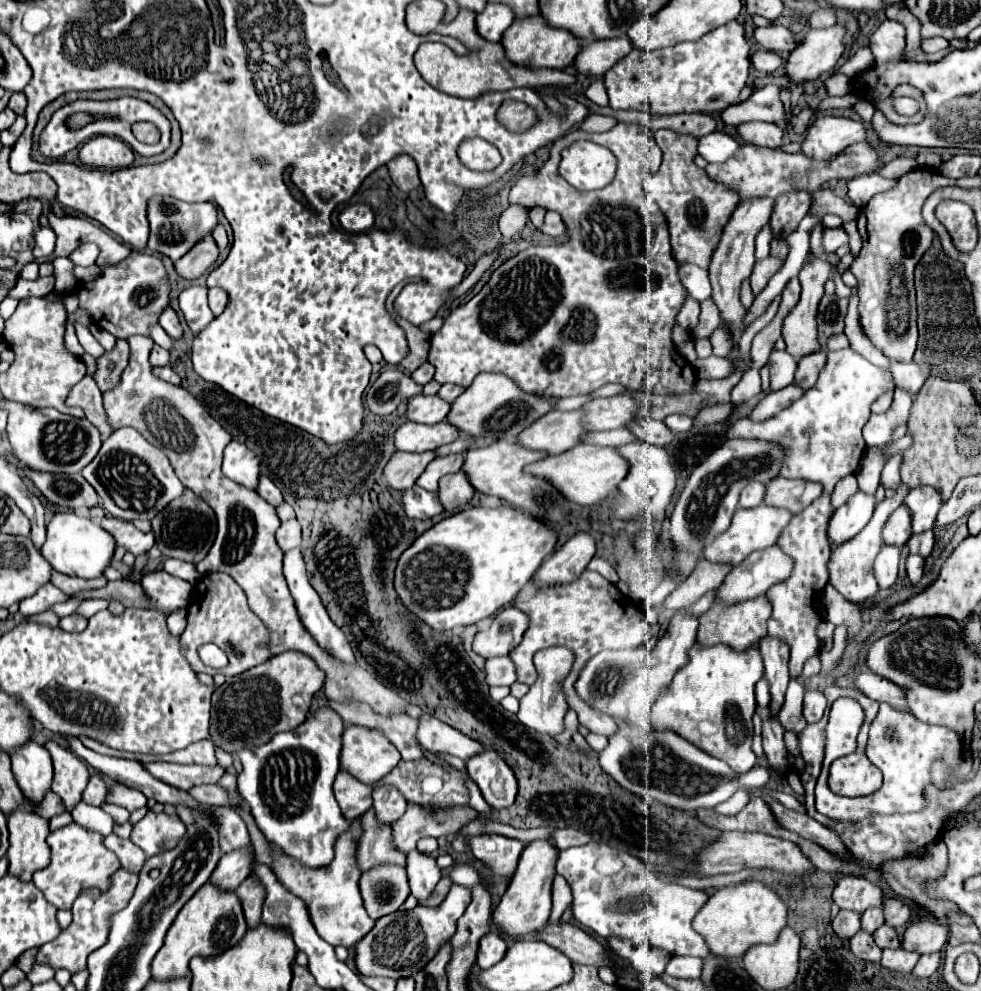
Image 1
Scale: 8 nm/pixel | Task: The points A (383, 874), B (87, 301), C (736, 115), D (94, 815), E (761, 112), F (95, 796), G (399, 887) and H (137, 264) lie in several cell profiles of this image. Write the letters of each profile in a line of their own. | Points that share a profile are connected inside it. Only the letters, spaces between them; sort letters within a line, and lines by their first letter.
A G
B H
C E
D
F

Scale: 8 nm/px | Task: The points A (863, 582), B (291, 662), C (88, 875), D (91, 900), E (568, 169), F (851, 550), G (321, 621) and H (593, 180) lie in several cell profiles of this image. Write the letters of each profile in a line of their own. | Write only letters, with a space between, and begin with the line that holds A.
A F
B
C
D
E H
G

